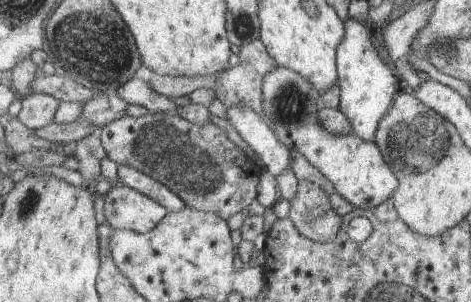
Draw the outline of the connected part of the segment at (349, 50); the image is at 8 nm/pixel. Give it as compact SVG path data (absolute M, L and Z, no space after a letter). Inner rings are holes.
M351 19L345 22L345 39L337 50L340 109L346 119L350 119L354 134L364 141L374 141L382 119L386 118L392 109L392 103L395 103L400 77L396 77L395 69L380 57L380 51L372 41L372 36L376 36L376 33L362 24Z

